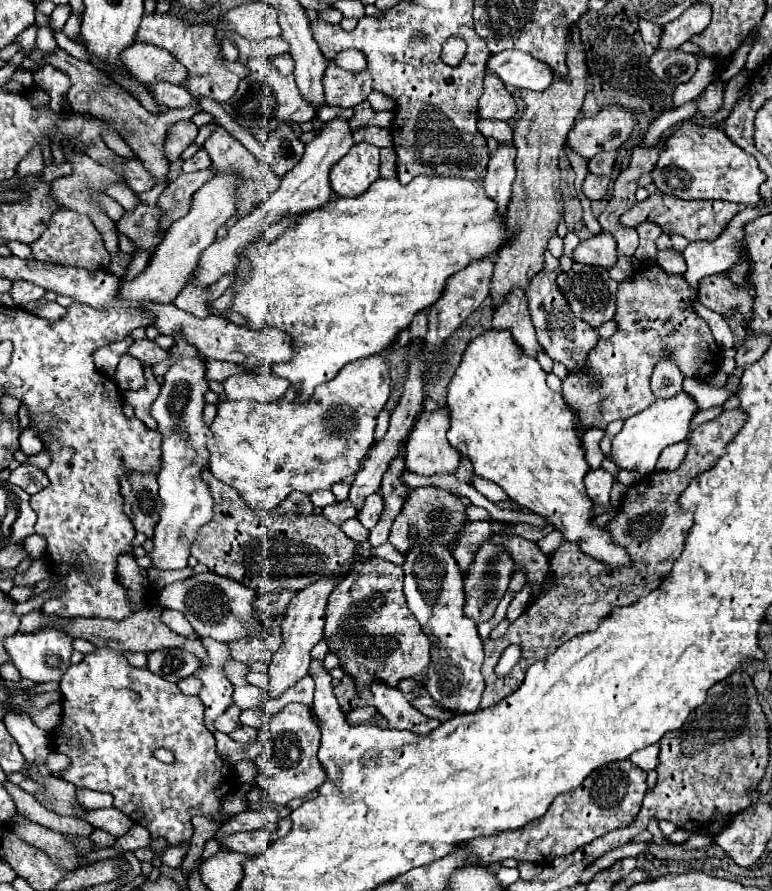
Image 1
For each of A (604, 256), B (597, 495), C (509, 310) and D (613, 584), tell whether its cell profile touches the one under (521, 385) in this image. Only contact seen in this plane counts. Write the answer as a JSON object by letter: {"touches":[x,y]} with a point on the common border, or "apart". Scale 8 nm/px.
{"A":"apart","B":{"touches":[585,488]},"C":{"touches":[514,342]},"D":{"touches":[602,561]}}

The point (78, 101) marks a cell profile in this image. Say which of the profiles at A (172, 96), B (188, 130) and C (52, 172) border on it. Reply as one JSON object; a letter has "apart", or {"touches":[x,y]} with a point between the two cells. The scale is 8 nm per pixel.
{"A":{"touches":[183,107]},"B":{"touches":[165,138]},"C":"apart"}

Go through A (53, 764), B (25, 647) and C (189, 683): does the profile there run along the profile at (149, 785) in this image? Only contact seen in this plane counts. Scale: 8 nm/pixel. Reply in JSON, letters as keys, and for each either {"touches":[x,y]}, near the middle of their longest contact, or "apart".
{"A":{"touches":[64,755]},"B":{"touches":[64,672]},"C":{"touches":[185,693]}}

